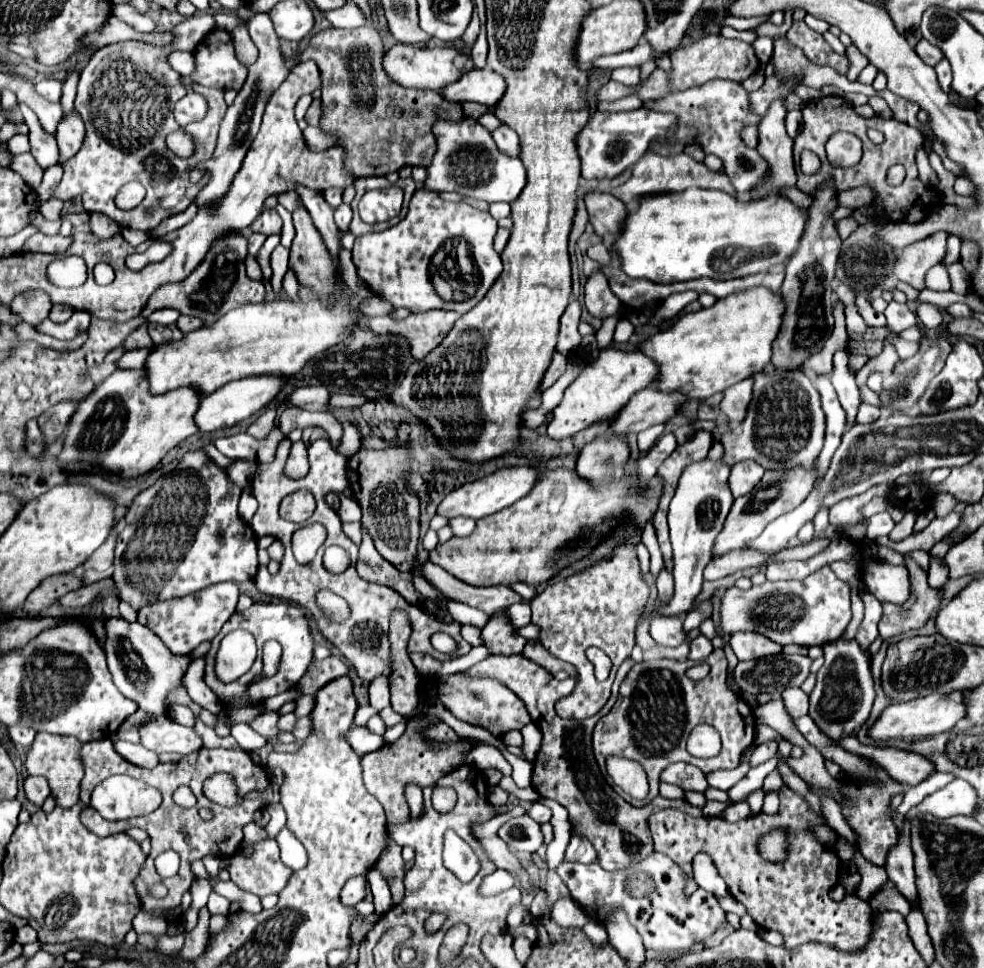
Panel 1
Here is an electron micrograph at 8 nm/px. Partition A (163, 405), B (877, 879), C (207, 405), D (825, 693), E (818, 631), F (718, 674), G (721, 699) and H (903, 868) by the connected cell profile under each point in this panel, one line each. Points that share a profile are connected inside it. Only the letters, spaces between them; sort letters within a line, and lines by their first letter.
A
B
C
D
E
F G
H

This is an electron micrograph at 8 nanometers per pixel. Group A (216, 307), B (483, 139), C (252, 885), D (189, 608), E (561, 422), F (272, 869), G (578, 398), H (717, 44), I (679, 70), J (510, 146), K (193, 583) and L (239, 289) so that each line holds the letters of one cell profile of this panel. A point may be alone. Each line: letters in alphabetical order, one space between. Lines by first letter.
A L
B
C F
D
E G
H I
J
K

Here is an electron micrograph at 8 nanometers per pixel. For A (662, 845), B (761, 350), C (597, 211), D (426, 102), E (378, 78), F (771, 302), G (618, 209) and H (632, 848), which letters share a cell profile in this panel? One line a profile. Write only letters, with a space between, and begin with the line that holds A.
A
B F
C G
D E
H

